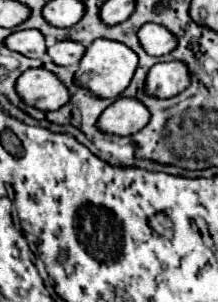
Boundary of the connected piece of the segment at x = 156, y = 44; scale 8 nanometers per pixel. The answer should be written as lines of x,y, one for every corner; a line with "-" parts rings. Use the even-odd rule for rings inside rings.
157,24
141,26
137,32
137,38
139,38
141,48
149,56
165,56
177,46
177,42
173,42
173,34
169,34
169,30

